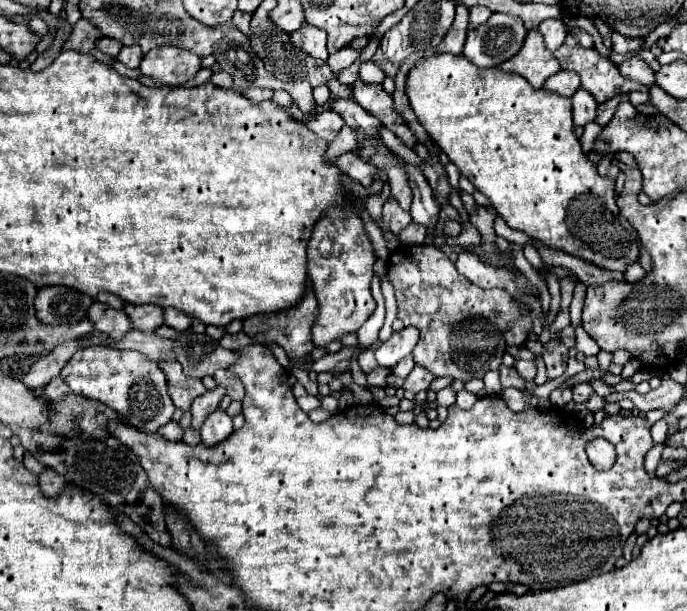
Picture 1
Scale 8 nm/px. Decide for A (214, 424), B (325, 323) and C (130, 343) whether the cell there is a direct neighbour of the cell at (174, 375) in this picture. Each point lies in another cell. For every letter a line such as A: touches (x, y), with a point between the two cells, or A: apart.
A: apart
B: apart
C: touches (167, 360)

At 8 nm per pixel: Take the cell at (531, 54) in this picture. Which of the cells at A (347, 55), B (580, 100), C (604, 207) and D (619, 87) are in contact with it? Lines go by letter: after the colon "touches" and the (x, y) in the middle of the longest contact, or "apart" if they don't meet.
A: apart
B: apart
C: touches (522, 76)
D: touches (557, 61)

